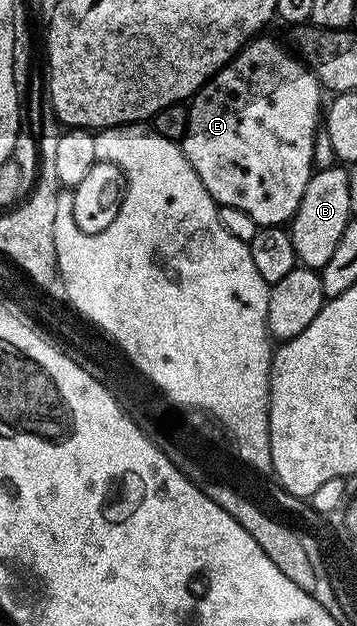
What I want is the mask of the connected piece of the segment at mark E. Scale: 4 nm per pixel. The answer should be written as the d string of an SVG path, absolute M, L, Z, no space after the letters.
M259 35L254 40L248 42L221 71L209 77L202 84L202 88L194 94L189 102L188 127L180 142L188 163L192 163L192 171L196 171L196 175L200 175L200 183L204 183L208 195L212 195L214 202L223 210L239 209L244 216L251 217L256 223L255 226L258 227L268 225L285 226L294 220L296 211L300 207L300 199L304 199L304 187L308 187L310 177L316 171L314 148L316 147L320 126L324 121L324 100L322 101L324 90L316 79L314 72L307 67L305 61L297 53L291 51L287 46L286 50L276 38L266 36Z

